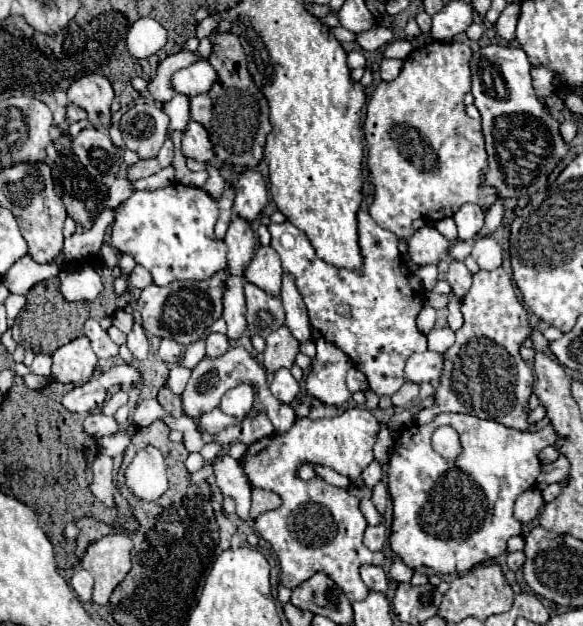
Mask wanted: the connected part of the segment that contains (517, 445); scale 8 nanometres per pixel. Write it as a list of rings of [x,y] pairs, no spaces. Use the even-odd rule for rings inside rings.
[[[438,414],[426,426],[404,426],[396,438],[390,454],[388,490],[394,502],[394,520],[390,534],[392,552],[412,570],[432,568],[436,574],[460,574],[478,564],[486,564],[506,550],[506,542],[512,536],[522,534],[522,522],[514,516],[516,498],[536,486],[540,474],[538,454],[542,448],[552,446],[556,434],[550,423],[542,430],[529,433],[506,428],[494,420],[482,420],[470,414]],[[440,426],[452,426],[462,440],[462,454],[454,464],[448,464],[438,452],[434,452],[430,438]]]

